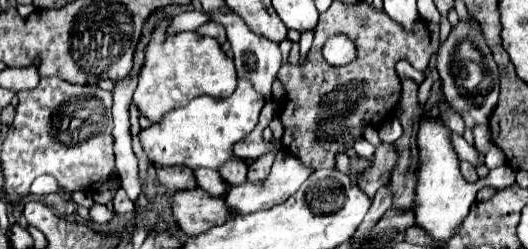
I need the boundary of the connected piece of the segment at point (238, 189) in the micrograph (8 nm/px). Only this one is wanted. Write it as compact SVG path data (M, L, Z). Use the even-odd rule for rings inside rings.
M280 152L266 180L258 184L244 182L240 186L232 186L228 190L226 204L238 214L272 208L274 204L280 204L290 194L294 194L310 174L310 166L302 164L302 160L290 156L290 152Z

